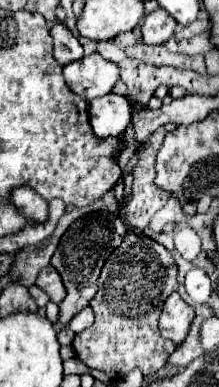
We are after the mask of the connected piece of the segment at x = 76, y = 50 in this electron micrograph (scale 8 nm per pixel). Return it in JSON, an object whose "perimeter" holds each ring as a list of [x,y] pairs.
{"perimeter":[[[54,24],[50,28],[50,36],[54,40],[54,58],[60,66],[66,66],[74,60],[80,60],[84,56],[82,44],[78,42],[78,38],[66,28],[66,24]]]}

